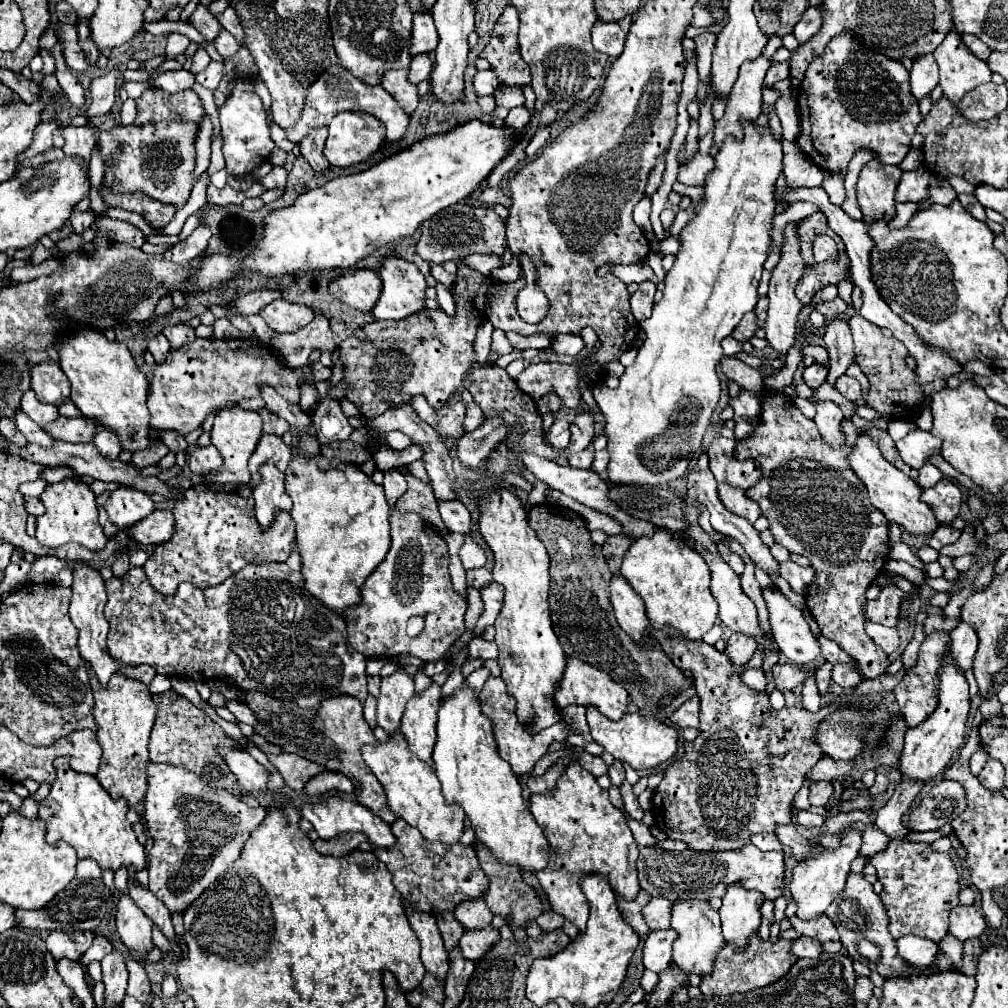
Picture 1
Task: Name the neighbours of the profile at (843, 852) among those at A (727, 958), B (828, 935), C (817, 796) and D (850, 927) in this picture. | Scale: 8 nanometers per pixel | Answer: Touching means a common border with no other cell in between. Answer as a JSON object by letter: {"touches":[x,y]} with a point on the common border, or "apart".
{"A":"apart","B":{"touches":[808,920]},"C":"apart","D":{"touches":[840,894]}}

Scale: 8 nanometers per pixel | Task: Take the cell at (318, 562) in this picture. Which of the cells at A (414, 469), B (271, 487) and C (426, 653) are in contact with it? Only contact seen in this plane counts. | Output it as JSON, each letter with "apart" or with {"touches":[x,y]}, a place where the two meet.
{"A":"apart","B":{"touches":[287,491]},"C":{"touches":[375,567]}}

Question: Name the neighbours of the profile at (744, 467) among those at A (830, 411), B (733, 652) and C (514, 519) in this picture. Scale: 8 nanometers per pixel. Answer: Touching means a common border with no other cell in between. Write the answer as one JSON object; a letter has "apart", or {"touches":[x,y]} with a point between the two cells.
{"A":"apart","B":"apart","C":"apart"}

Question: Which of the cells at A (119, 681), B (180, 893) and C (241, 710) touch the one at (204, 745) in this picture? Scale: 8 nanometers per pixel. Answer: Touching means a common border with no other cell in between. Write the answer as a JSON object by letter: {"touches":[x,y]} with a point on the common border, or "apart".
{"A":{"touches":[152,728]},"B":{"touches":[195,774]},"C":"apart"}

